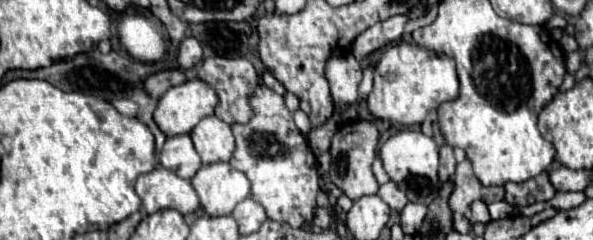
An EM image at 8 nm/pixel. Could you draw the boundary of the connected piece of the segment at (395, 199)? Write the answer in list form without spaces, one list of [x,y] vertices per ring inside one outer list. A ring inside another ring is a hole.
[[[387,182],[387,184],[383,184],[381,188],[379,188],[379,192],[377,192],[379,196],[381,196],[381,200],[391,208],[391,210],[395,210],[395,212],[401,212],[403,210],[403,206],[409,202],[407,200],[407,196],[393,184],[393,182]]]

